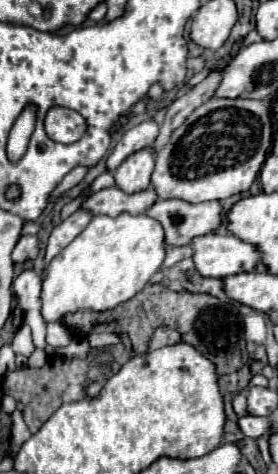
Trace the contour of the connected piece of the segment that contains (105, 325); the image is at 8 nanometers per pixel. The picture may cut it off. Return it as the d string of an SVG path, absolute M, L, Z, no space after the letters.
M164 284L146 286L134 298L126 300L112 312L90 314L92 320L90 332L126 332L132 340L134 352L144 354L148 348L148 340L158 326L176 328L182 336L182 342L196 346L206 358L216 364L218 376L236 372L242 366L242 350L240 350L240 314L238 308L230 302L220 302L210 294L192 294L192 292L172 292Z

